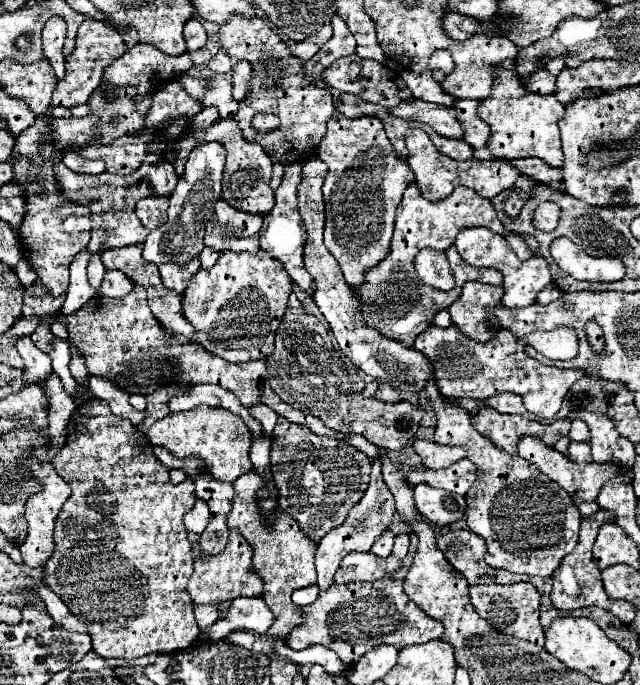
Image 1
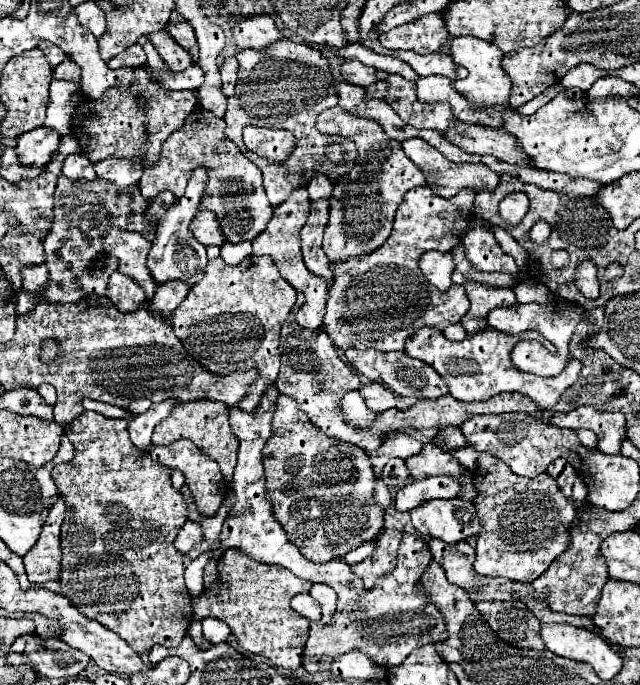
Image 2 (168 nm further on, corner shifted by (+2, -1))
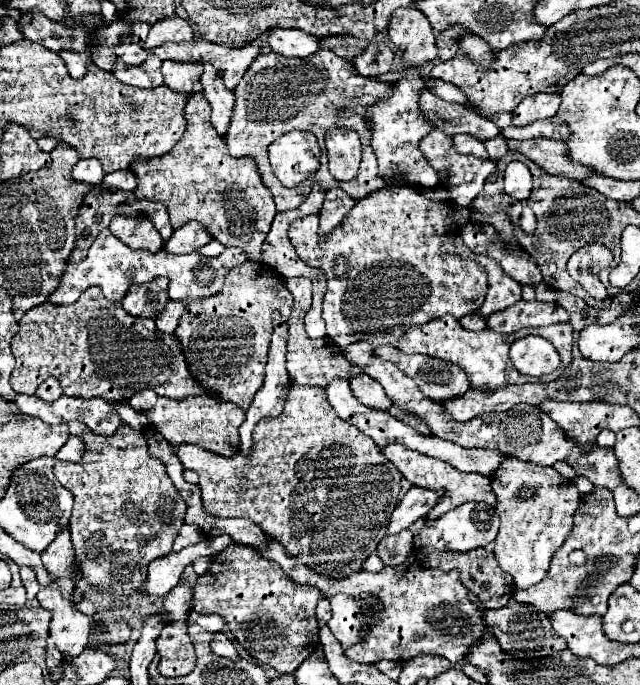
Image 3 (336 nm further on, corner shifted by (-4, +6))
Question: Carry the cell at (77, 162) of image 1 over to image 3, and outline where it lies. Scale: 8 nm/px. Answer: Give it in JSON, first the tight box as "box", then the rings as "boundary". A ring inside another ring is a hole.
{"box":[73,158,103,186],"boundary":[[[89,158],[89,160],[79,160],[73,168],[73,178],[77,182],[85,182],[91,186],[99,186],[103,182],[103,170],[99,166],[99,160]]]}

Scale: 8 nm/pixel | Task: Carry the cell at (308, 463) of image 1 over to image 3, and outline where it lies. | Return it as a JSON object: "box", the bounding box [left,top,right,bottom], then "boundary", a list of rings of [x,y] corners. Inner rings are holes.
{"box":[177,386,401,580],"boundary":[[[293,386],[293,390],[287,394],[287,402],[285,402],[285,410],[279,418],[265,418],[259,420],[259,424],[253,430],[253,450],[249,456],[243,454],[235,454],[233,458],[219,458],[217,454],[211,454],[209,450],[199,450],[199,446],[179,446],[177,456],[183,464],[183,468],[195,470],[199,474],[199,488],[203,494],[203,508],[215,516],[221,518],[249,518],[253,520],[257,526],[261,526],[261,530],[269,536],[273,536],[275,540],[279,540],[287,552],[291,556],[295,556],[301,564],[305,564],[307,568],[311,568],[315,574],[323,574],[323,576],[331,576],[335,580],[347,578],[355,572],[363,570],[363,562],[369,558],[371,552],[375,552],[377,544],[381,542],[381,538],[387,534],[387,522],[391,518],[391,512],[397,506],[397,498],[399,498],[399,490],[401,490],[401,474],[399,470],[395,470],[395,466],[391,462],[387,462],[387,458],[383,458],[383,452],[375,446],[375,442],[365,436],[361,430],[357,430],[355,426],[341,422],[339,416],[335,414],[335,410],[331,410],[331,404],[327,402],[323,388],[315,388],[315,386]]]}

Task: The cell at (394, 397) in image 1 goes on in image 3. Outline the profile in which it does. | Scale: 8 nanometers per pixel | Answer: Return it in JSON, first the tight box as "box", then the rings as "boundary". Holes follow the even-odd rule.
{"box":[349,374,391,410],"boundary":[[[359,374],[359,376],[355,376],[355,378],[349,380],[349,386],[351,386],[353,396],[361,404],[365,404],[367,408],[373,408],[373,410],[389,410],[391,400],[387,398],[383,386],[379,386],[379,382],[375,382],[371,376]]]}

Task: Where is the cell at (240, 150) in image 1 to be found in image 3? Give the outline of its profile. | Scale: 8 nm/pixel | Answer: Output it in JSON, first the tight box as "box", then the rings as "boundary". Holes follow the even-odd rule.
{"box":[131,94,277,262],"boundary":[[[197,94],[195,98],[189,98],[187,102],[189,102],[185,104],[187,130],[181,136],[181,140],[173,146],[173,152],[167,152],[157,158],[135,158],[131,162],[131,172],[137,176],[137,188],[133,190],[135,198],[141,198],[141,200],[147,198],[151,202],[161,202],[167,208],[173,228],[181,228],[187,222],[197,220],[223,246],[239,246],[249,256],[249,260],[261,262],[261,246],[277,214],[271,192],[267,192],[267,188],[263,186],[253,160],[231,158],[227,154],[225,140],[219,138],[219,134],[215,134],[215,128],[209,122],[211,106],[205,100],[205,96]]]}

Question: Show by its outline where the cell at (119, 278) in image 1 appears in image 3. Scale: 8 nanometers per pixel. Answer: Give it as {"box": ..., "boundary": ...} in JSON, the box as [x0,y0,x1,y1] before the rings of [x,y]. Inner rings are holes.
{"box":[121,278,169,318],"boundary":[[[155,278],[153,282],[141,284],[141,286],[133,286],[127,294],[127,298],[123,298],[121,306],[131,314],[131,316],[143,316],[143,318],[157,318],[163,308],[167,306],[167,288],[169,288],[169,280],[167,278]]]}

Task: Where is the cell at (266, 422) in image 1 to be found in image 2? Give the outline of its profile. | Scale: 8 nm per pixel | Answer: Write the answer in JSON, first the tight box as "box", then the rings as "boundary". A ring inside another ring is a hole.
{"box":[171,255,295,413],"boundary":[[[249,255],[239,265],[227,265],[221,257],[209,261],[207,271],[199,283],[195,283],[189,289],[189,295],[183,299],[183,303],[175,309],[171,315],[171,327],[175,335],[181,339],[187,353],[197,359],[205,369],[211,373],[227,375],[235,369],[259,369],[259,379],[253,383],[253,389],[245,395],[239,409],[253,413],[267,391],[269,385],[275,383],[279,373],[279,329],[283,321],[287,319],[291,307],[295,303],[295,289],[281,277],[277,265],[271,261],[271,257],[257,257]]]}

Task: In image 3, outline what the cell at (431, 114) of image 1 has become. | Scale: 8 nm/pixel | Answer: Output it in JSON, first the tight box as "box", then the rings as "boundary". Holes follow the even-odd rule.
{"box":[507,138,593,182],"boundary":[[[533,138],[533,140],[507,140],[507,146],[511,150],[517,150],[525,154],[529,160],[539,164],[545,172],[553,176],[571,178],[577,182],[583,182],[593,174],[593,168],[587,168],[585,164],[577,164],[569,160],[569,148],[563,142],[547,140],[547,138]]]}

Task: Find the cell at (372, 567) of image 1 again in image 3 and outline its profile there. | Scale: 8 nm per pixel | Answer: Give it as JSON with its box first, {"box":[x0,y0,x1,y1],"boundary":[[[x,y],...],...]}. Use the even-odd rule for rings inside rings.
{"box":[377,530,415,566],"boundary":[[[403,530],[395,536],[385,536],[379,546],[377,546],[377,556],[387,564],[387,566],[401,566],[409,552],[415,548],[413,542],[413,532],[411,530]]]}

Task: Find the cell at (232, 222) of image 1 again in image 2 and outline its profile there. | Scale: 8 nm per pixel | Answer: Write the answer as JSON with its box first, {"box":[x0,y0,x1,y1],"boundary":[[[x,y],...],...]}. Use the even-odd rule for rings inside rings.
{"box":[191,211,227,245],"boundary":[[[199,211],[197,219],[193,219],[191,223],[191,231],[193,235],[197,235],[197,241],[201,241],[203,245],[223,245],[227,243],[221,225],[217,221],[217,215],[213,211]]]}

